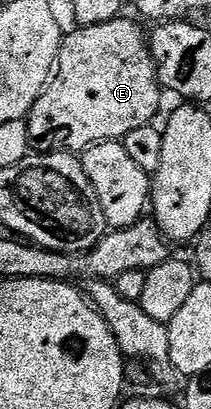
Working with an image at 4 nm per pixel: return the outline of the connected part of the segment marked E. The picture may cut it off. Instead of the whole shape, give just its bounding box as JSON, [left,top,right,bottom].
[26,18,161,154]

